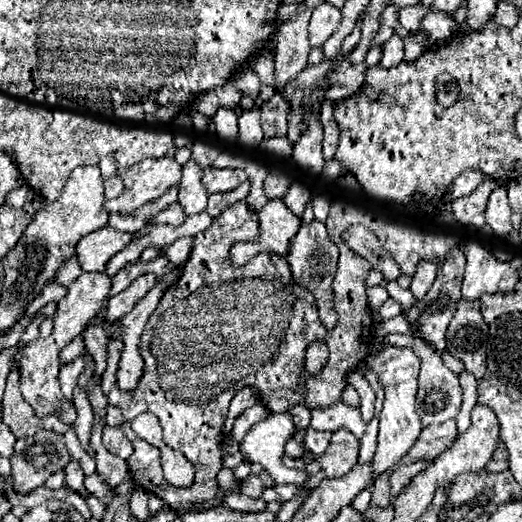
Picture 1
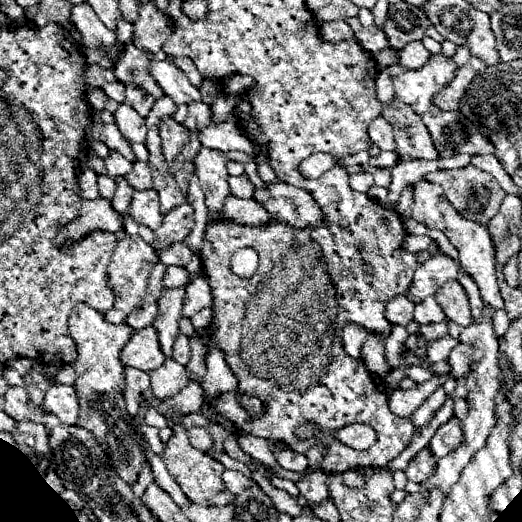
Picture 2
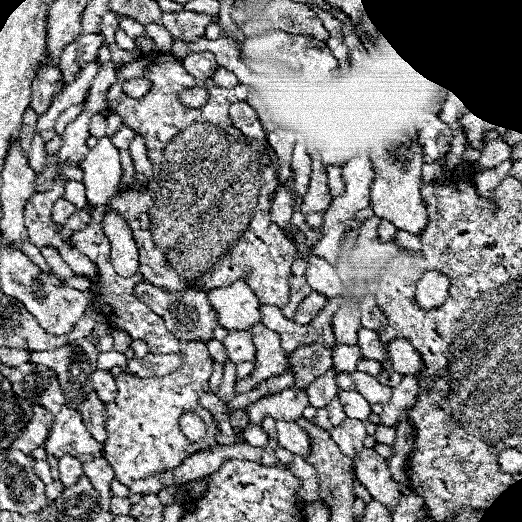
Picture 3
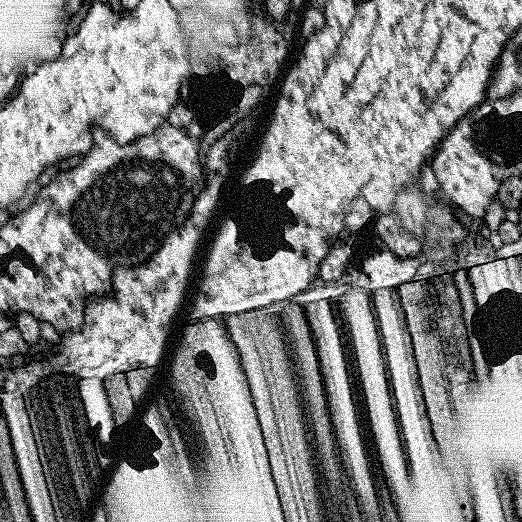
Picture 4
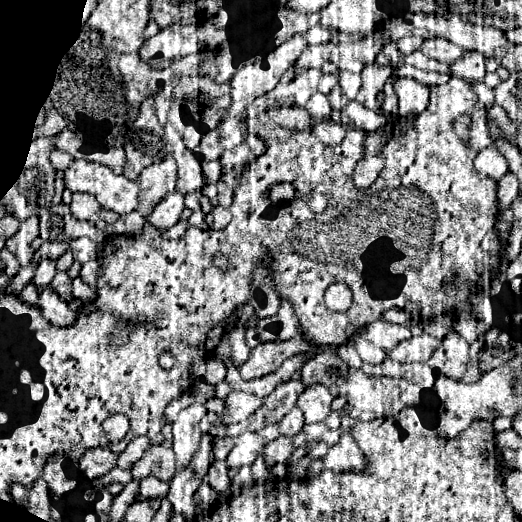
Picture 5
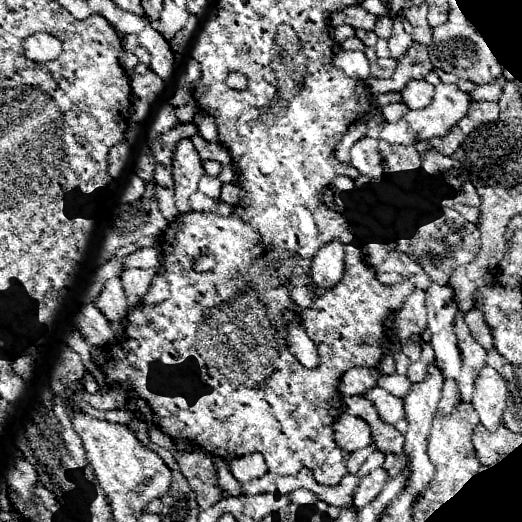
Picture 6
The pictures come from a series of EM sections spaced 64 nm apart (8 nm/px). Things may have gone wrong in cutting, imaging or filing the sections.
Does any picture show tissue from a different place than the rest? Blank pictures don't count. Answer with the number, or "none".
4

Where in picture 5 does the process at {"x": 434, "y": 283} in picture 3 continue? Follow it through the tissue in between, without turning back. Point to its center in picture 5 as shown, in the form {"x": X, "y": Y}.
{"x": 345, "y": 456}

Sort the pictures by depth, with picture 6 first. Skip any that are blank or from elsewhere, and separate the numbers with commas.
6, 5, 2, 1, 3

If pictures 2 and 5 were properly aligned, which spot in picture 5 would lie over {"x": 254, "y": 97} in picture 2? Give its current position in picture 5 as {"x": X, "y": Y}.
{"x": 177, "y": 342}

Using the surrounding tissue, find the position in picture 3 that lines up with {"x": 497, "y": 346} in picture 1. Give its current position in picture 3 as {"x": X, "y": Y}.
{"x": 8, "y": 400}

